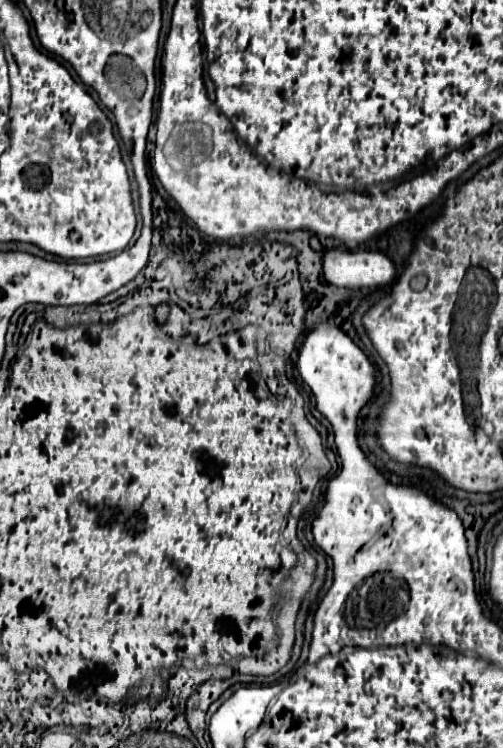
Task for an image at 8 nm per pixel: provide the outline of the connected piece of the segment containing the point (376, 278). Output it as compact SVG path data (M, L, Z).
M328 249L322 259L326 281L338 287L380 287L394 281L394 263L378 251Z

